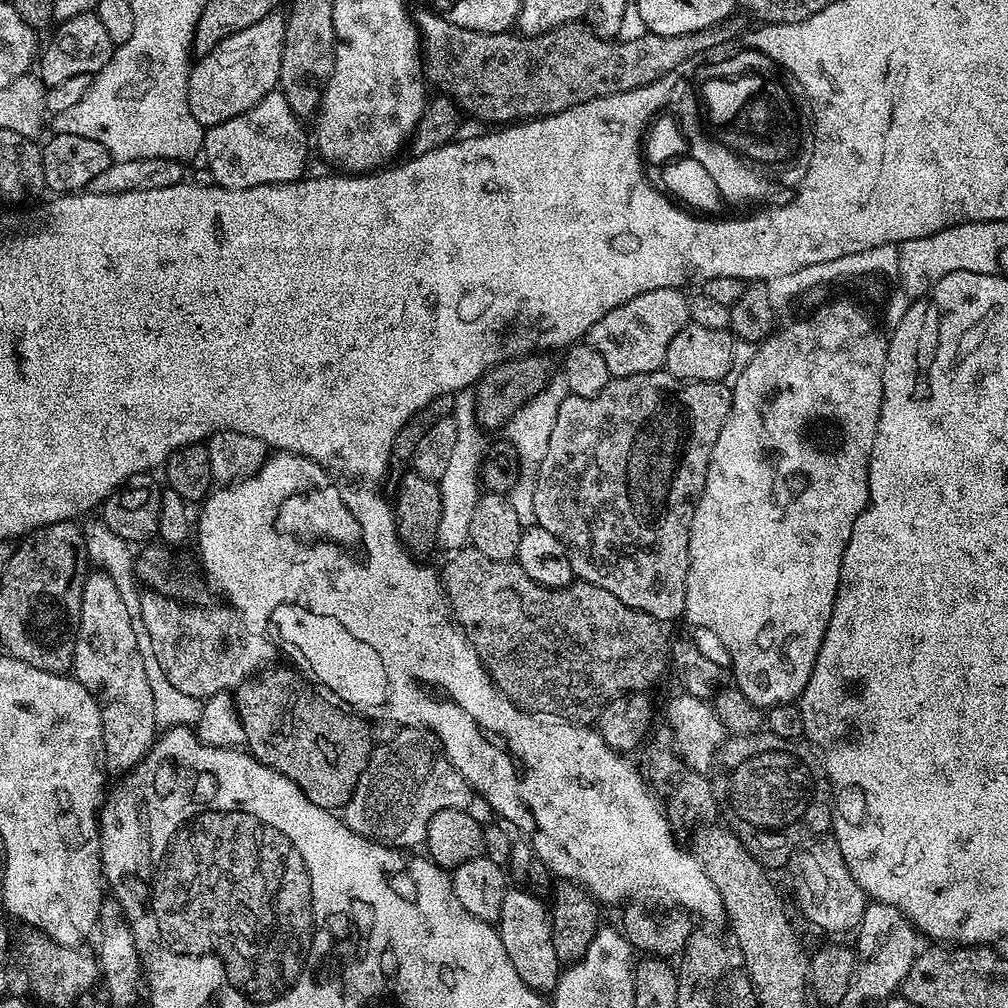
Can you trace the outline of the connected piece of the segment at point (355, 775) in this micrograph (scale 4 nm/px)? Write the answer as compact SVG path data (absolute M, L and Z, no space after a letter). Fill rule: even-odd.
M272 667L253 674L234 692L242 730L246 730L247 751L255 760L290 778L314 806L343 809L372 757L369 721L337 706L331 699L316 696L294 669Z

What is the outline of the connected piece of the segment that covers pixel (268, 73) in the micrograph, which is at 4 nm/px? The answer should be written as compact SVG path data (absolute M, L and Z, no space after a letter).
M279 11L271 12L262 22L254 22L254 26L246 26L246 30L230 34L218 42L210 54L199 57L191 65L188 73L190 114L194 114L205 129L242 115L277 87L286 25L285 17L280 15Z

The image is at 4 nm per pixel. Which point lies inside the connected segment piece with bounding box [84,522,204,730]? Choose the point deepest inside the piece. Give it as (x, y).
(112, 555)

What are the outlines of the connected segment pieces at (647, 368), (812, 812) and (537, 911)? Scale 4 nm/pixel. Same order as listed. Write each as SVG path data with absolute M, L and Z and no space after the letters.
M663 288L662 290L646 290L646 294L638 294L630 298L622 306L610 310L589 330L586 340L592 345L606 362L609 377L629 376L630 374L650 374L659 372L666 362L666 350L670 350L670 342L674 342L674 334L689 324L688 296L679 288Z
M767 730L749 736L728 736L716 756L710 779L719 815L728 819L727 827L736 833L748 853L769 870L782 867L788 859L789 863L797 850L831 829L832 789L817 753L807 743L783 740Z
M524 886L515 887L509 887L502 898L502 910L498 921L502 946L506 946L506 954L510 954L514 970L518 970L518 978L522 978L522 982L526 982L526 986L530 986L534 991L548 994L555 989L562 971L562 961L558 954L554 954L550 908L545 901L543 904L536 897L539 895L535 891Z

